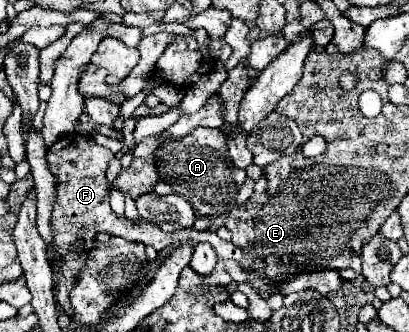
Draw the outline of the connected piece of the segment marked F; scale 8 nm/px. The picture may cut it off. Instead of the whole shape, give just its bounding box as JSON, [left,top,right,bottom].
[46,134,246,306]

